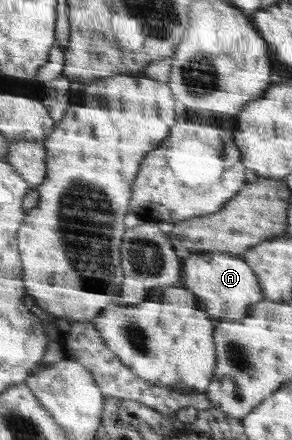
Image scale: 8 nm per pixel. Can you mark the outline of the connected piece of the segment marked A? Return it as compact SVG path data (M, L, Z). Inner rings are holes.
M203 252L185 258L184 287L196 292L200 305L209 314L220 319L247 318L253 307L267 299L256 270L245 256L228 252Z

